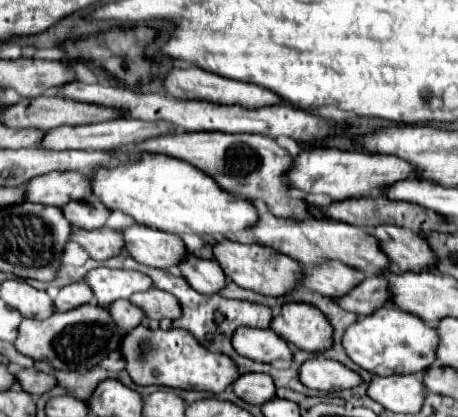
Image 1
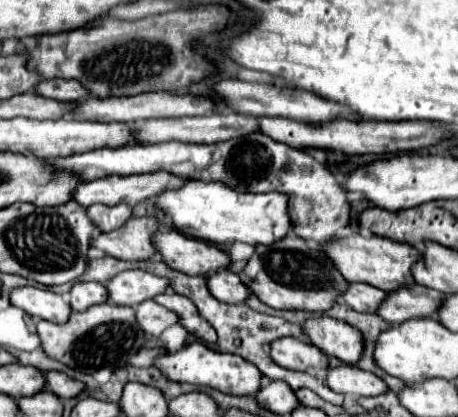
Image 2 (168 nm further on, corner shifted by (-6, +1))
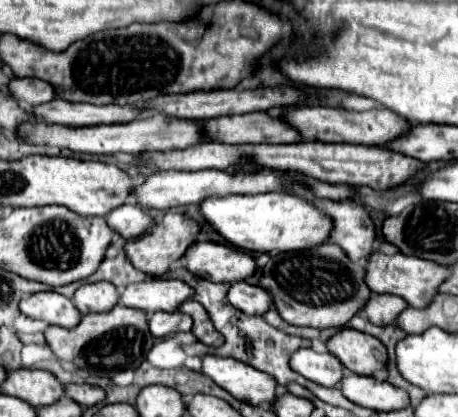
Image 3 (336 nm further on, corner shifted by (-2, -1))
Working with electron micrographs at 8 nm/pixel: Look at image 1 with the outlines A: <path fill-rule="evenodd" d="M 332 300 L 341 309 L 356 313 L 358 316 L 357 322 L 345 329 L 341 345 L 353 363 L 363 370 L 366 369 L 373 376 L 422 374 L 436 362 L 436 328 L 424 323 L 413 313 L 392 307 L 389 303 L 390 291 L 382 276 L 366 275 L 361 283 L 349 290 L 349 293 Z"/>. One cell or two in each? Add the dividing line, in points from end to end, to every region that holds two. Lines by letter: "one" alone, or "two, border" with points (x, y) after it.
A: two, border (388, 303), (382, 304), (366, 315), (358, 316)

